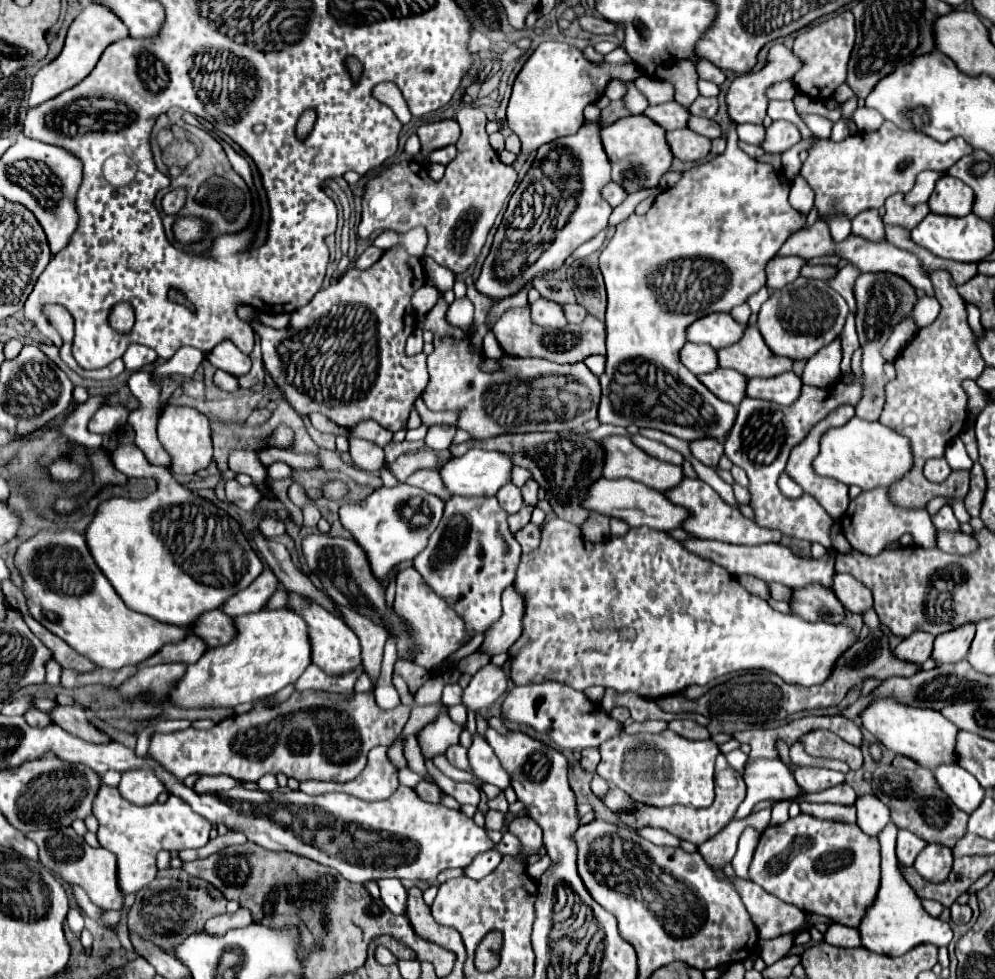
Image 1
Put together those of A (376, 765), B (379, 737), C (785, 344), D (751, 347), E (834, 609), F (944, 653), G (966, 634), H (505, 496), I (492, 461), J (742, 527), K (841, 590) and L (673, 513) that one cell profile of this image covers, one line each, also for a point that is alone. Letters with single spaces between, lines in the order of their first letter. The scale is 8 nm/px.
A
B
C
D
E
F G
H
I
J
K
L

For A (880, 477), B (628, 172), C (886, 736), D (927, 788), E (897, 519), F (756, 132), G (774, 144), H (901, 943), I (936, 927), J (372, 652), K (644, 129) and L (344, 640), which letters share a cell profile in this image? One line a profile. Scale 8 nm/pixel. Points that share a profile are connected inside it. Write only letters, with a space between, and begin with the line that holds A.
A
B K
C
D
E
F
G
H I
J
L

